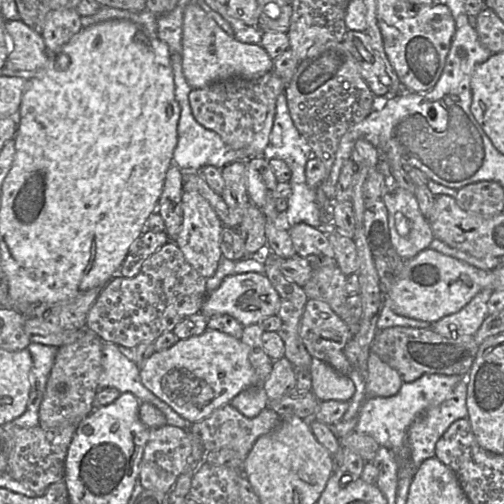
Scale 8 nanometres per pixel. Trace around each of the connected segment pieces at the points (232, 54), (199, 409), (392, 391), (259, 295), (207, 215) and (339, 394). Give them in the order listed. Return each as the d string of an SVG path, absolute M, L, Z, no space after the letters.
M192 3L186 6L182 25L182 70L193 89L234 77L258 79L273 69L273 61L260 44L239 42L225 33L201 7Z
M208 328L200 335L179 339L166 350L155 351L141 367L140 377L148 390L189 424L208 417L242 390L258 384L247 345L241 339Z
M370 351L365 382L366 397L393 396L399 391L402 384L403 380L399 373Z
M246 272L225 277L217 289L207 294L200 311L207 318L230 315L246 327L260 324L267 317L278 314L279 309L280 296L268 277L264 273Z
M183 190L182 224L174 239L188 263L206 279L212 277L222 259L220 235L222 222L209 202L196 190Z
M312 357L310 373L311 391L319 401L349 401L352 398L355 392L352 380L326 362Z

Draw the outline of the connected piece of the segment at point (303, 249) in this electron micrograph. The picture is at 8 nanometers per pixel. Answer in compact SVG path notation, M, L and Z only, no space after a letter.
M298 223L288 230L296 253L307 259L313 269L337 265L333 248L323 227Z

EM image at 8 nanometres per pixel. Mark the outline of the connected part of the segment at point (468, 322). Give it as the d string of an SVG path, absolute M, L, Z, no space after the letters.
M484 288L460 311L431 323L431 329L447 338L475 334L488 316L488 300L493 289Z

